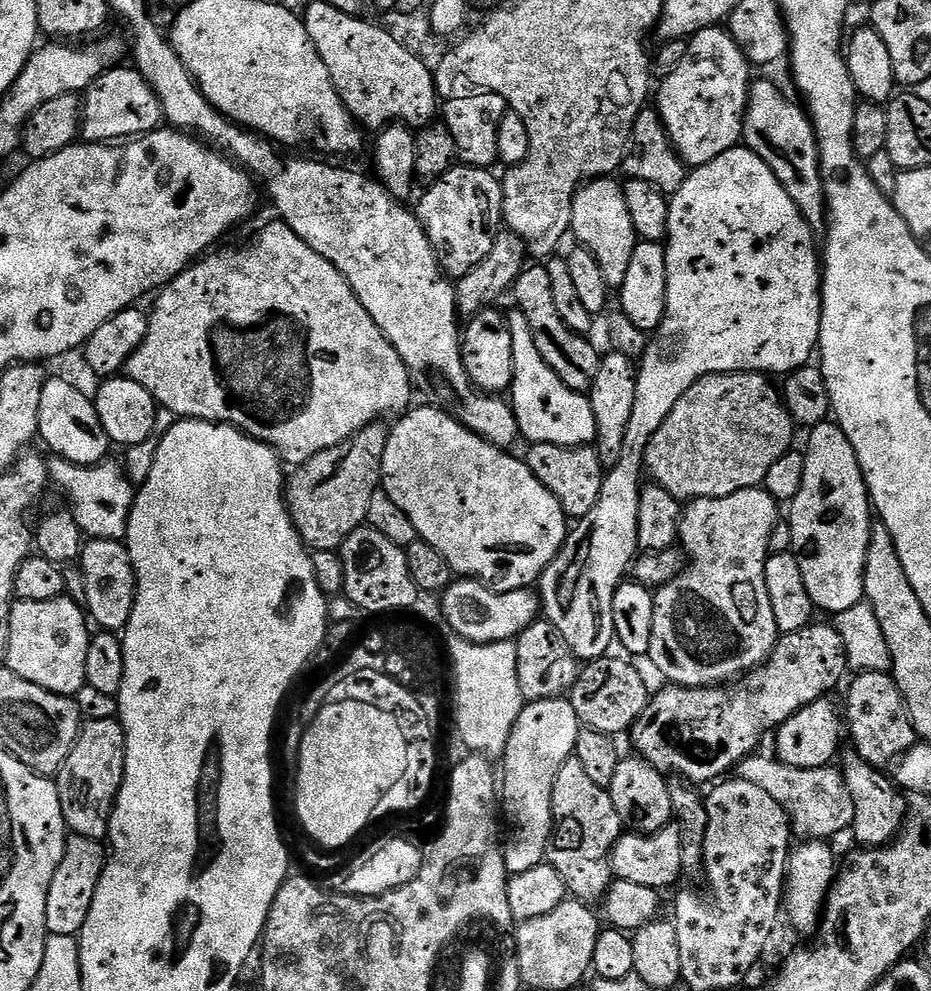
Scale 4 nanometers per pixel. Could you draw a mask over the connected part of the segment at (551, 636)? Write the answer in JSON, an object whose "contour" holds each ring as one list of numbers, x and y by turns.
{"contour":[[547,618,536,619,514,643,518,654,518,682,525,701,559,700,571,693,580,677,582,664,576,659,574,650,566,646,566,638,558,634]]}

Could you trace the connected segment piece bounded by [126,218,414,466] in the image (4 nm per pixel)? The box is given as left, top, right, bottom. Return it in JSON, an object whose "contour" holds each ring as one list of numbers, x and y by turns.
{"contour":[[276,218,273,221,273,224,266,225,257,234,256,241,249,248,240,248,237,252,213,251,197,259,185,272,178,274,170,283,159,289,157,296,160,297,156,300,156,309,148,316,148,333,142,346,138,346,138,350,128,359,126,375,129,380,146,386,157,405,170,410,173,417,205,420,211,424,229,424,231,428,237,428,238,431,253,436,255,440,270,445,285,465,299,466,310,462,314,454,322,454,322,450,330,450,346,442,366,425,377,423,384,418,380,416,386,415,388,411,403,413,413,403,411,400,414,380,408,367,402,362,398,350,394,350,386,334,378,330,374,318,370,318,366,306,358,302,350,282,340,273,338,266,334,266,334,262,318,254,298,234,294,234,294,230,290,230,290,226,283,220]]}

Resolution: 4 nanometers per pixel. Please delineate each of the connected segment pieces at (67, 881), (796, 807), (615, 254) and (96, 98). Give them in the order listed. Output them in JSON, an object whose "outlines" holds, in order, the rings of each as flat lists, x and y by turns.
{"outlines":[[[75,834,64,841,62,862,58,862,58,870,54,870,54,879,50,881,50,890,46,894,46,926,51,935,79,937,83,933,86,914,90,914,90,906,94,906,94,894,105,863,106,848,101,841]],[[753,754,737,764,734,772,737,777,746,782,754,782,762,786,774,802,786,810,788,821,792,824,792,835,805,841,831,841,831,836,839,832,848,832,854,822,854,798,848,789,843,771,839,767,826,768,795,768,782,762,775,755,760,756]],[[601,178,599,180,587,181,576,193,574,198,574,210,572,211,571,235,576,235,575,243,584,248,602,266,602,275,606,278,609,289,618,290,626,278,626,270,630,267,630,258,634,255,634,250,638,243,638,237,634,230,634,222,630,222,630,210,626,210,626,198,624,189,619,183,615,184,615,179]],[[113,66,105,70,83,93,80,131,87,143,124,142,129,138,139,138,148,132,155,132,161,127,164,111,154,90,135,67,124,67]]]}

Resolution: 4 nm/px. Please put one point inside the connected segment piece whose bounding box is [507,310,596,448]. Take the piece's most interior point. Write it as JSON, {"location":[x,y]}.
{"location":[547,411]}

